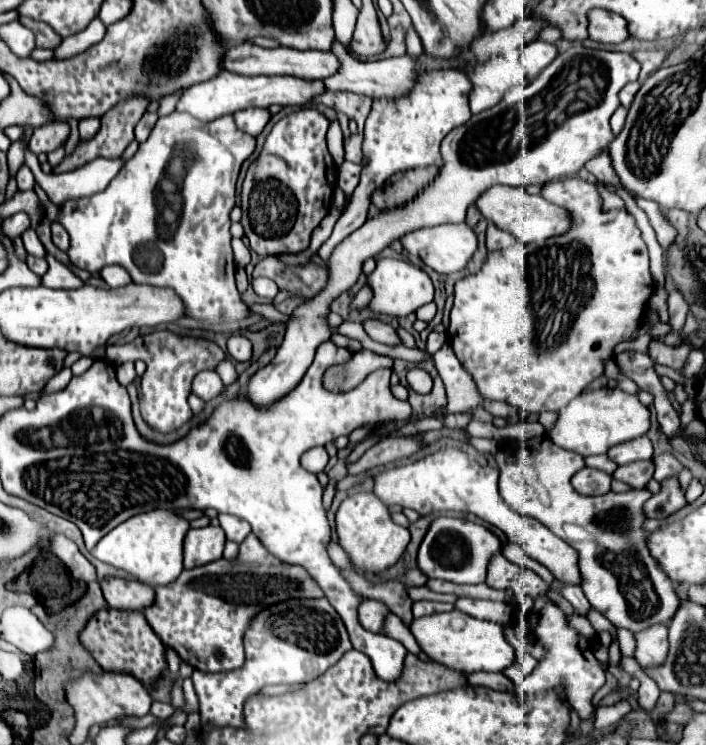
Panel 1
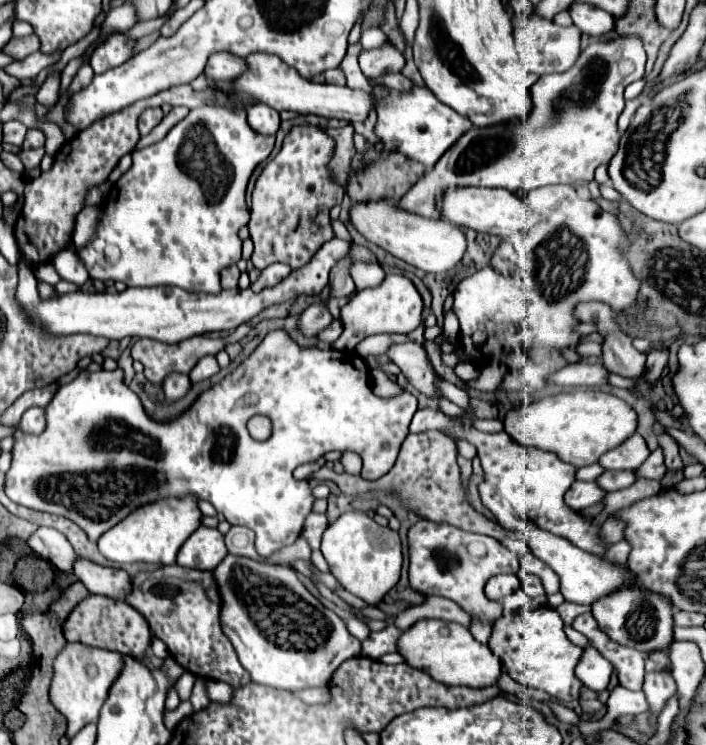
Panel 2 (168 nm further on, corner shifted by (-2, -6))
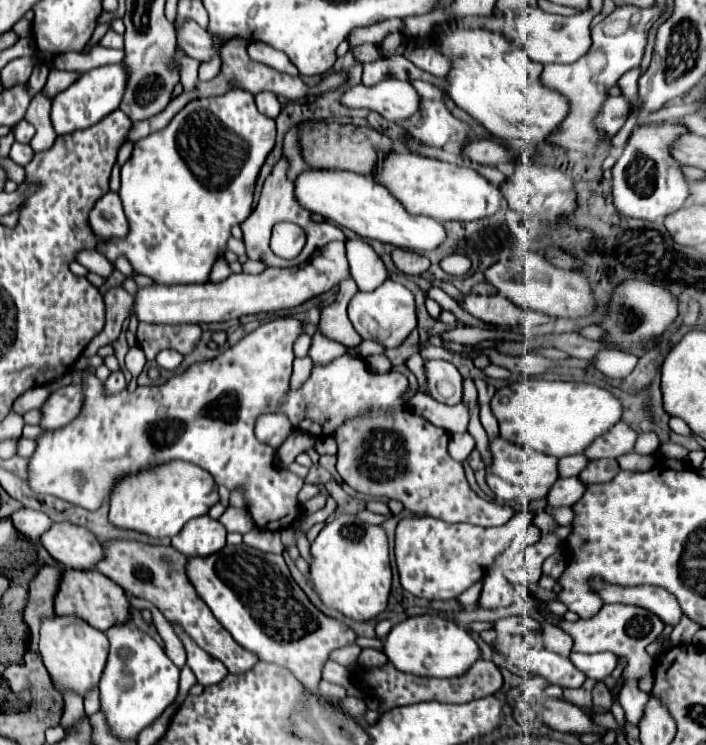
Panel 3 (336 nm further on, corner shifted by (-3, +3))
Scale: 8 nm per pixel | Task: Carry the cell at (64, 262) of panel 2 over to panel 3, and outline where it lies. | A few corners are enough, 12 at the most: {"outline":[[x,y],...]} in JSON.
{"outline":[[82,250],[78,262],[108,278],[114,264],[96,250]]}

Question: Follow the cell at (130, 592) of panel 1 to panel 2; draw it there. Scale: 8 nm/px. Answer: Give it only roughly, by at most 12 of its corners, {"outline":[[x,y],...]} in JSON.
{"outline":[[77,559],[73,573],[93,595],[125,599],[125,571]]}

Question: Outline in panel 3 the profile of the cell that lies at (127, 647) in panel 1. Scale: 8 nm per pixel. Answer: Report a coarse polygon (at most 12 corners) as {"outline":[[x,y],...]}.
{"outline":[[64,568],[54,610],[102,632],[130,618],[98,570]]}

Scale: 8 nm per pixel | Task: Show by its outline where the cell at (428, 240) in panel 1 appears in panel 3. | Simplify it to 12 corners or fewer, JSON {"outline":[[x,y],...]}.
{"outline":[[304,170],[302,208],[362,238],[426,252],[442,224],[378,182]]}

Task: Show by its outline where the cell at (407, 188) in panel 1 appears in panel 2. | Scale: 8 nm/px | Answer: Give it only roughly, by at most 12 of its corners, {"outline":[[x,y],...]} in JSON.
{"outline":[[399,153],[367,163],[351,179],[355,203],[395,203],[423,175]]}

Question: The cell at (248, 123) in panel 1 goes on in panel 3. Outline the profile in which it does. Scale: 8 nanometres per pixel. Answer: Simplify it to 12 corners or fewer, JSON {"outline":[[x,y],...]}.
{"outline":[[258,94],[256,106],[268,116],[276,118],[280,102],[276,94]]}

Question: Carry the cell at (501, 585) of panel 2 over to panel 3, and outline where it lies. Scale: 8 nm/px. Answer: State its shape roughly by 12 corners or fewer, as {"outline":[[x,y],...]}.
{"outline":[[500,572],[484,576],[478,606],[510,606],[512,584]]}

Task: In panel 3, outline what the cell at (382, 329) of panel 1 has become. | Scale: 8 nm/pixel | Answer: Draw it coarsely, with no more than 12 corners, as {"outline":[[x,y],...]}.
{"outline":[[446,360],[426,362],[428,392],[456,406],[462,376]]}

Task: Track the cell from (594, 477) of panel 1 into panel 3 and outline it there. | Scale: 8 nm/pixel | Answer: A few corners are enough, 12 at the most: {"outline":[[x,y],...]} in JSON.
{"outline":[[560,478],[546,502],[554,508],[572,506],[586,486],[578,478]]}

